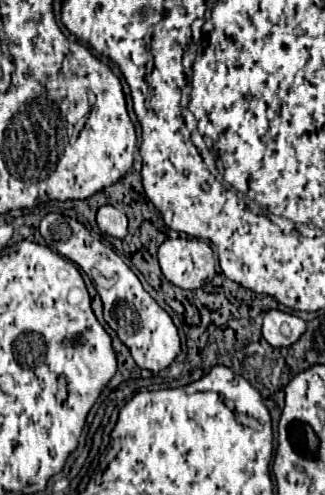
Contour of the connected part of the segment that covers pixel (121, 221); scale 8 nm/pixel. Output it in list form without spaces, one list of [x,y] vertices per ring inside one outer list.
[[[102,205],[96,213],[96,223],[100,227],[102,233],[110,235],[110,237],[118,237],[122,239],[128,233],[128,221],[126,215],[118,209],[114,209],[112,205]]]

